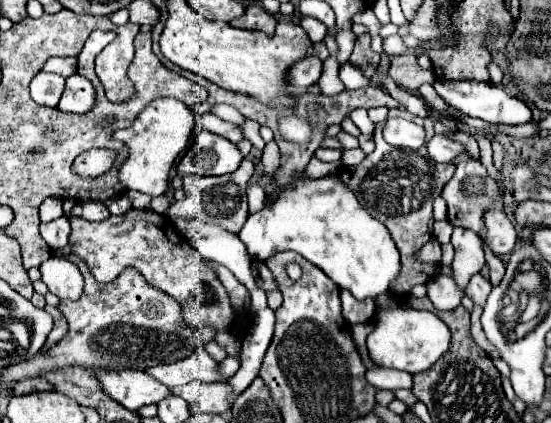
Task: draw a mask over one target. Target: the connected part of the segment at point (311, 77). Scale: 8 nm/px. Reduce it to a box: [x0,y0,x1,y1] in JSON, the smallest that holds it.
[287,56,323,88]

